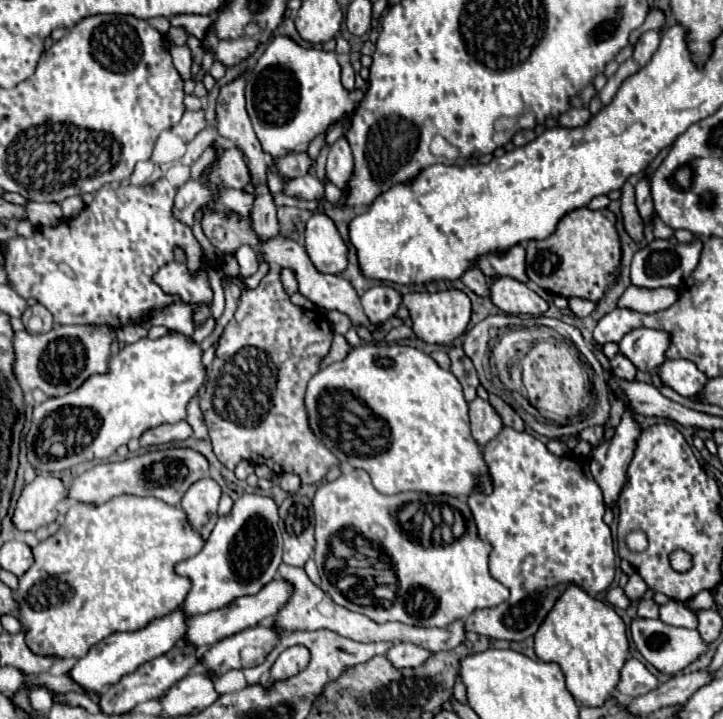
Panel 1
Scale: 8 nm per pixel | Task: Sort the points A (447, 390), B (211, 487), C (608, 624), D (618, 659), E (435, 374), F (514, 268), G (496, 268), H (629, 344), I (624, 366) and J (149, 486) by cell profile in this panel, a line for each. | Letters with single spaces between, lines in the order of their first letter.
A E
B
C D
F G
H
I
J

